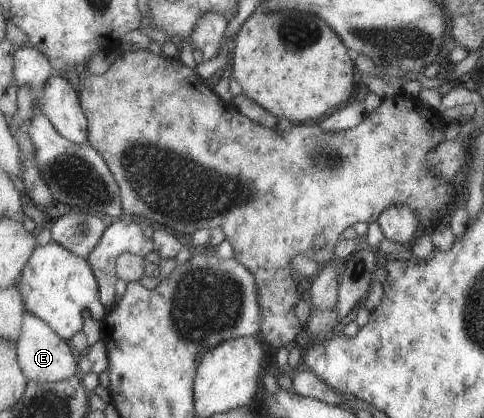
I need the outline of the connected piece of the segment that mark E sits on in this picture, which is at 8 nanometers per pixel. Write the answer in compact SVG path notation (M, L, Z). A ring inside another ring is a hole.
M22 308L22 324L20 324L20 335L16 344L16 361L20 366L20 372L30 380L36 382L52 383L72 376L78 375L77 362L70 352L66 340L62 340L44 320L40 320L38 316L26 312L26 308Z

